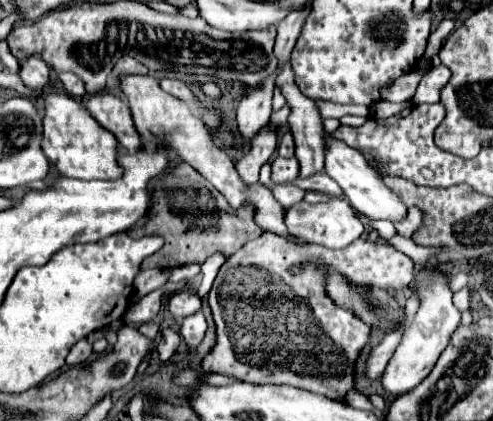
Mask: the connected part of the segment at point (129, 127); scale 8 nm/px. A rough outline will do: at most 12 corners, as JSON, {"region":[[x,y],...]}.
{"region":[[107,91],[91,95],[87,111],[125,151],[143,149],[129,107]]}

